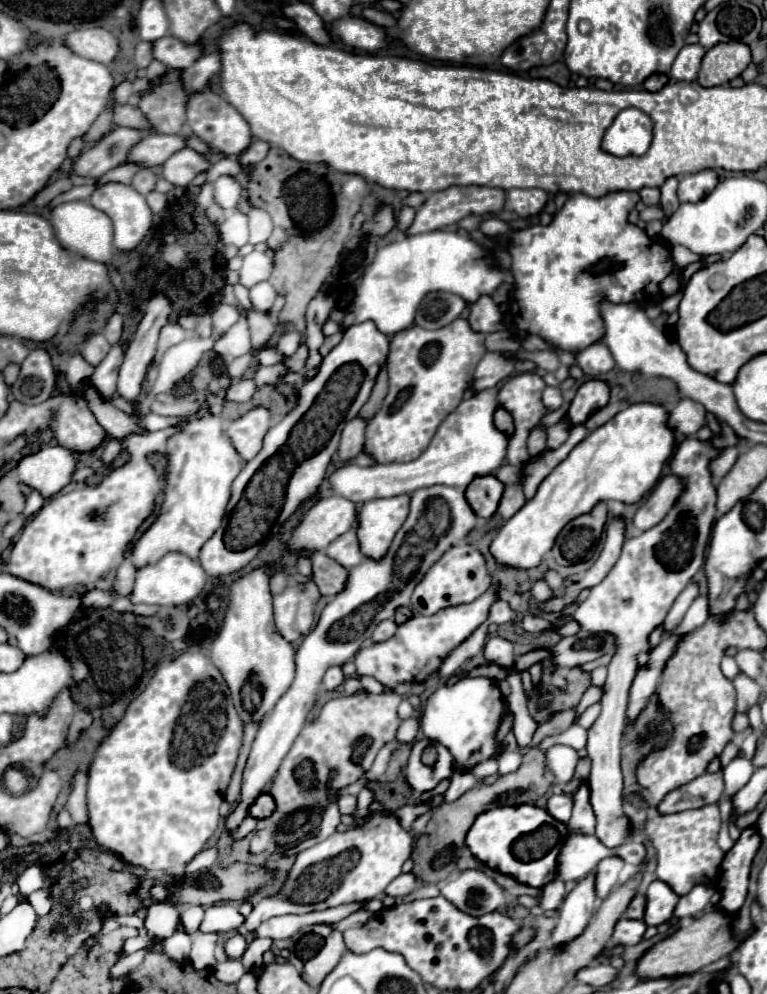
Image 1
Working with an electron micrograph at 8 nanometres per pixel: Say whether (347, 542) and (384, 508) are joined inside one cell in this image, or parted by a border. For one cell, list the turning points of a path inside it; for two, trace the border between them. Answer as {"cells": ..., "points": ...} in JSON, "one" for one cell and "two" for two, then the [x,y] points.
{"cells":"two","points":[[356,523],[358,524],[357,534],[360,542],[360,547],[362,548],[362,551],[364,552],[365,556]]}

